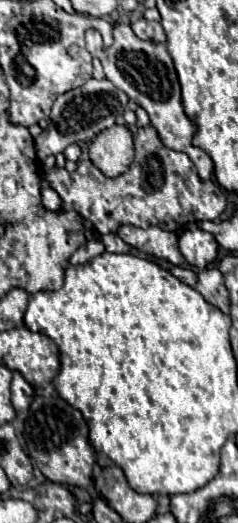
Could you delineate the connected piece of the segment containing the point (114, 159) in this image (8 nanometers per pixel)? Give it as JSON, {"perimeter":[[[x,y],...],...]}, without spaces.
{"perimeter":[[[126,126],[106,128],[90,144],[90,160],[106,176],[114,178],[128,170],[134,158],[132,132]]]}

